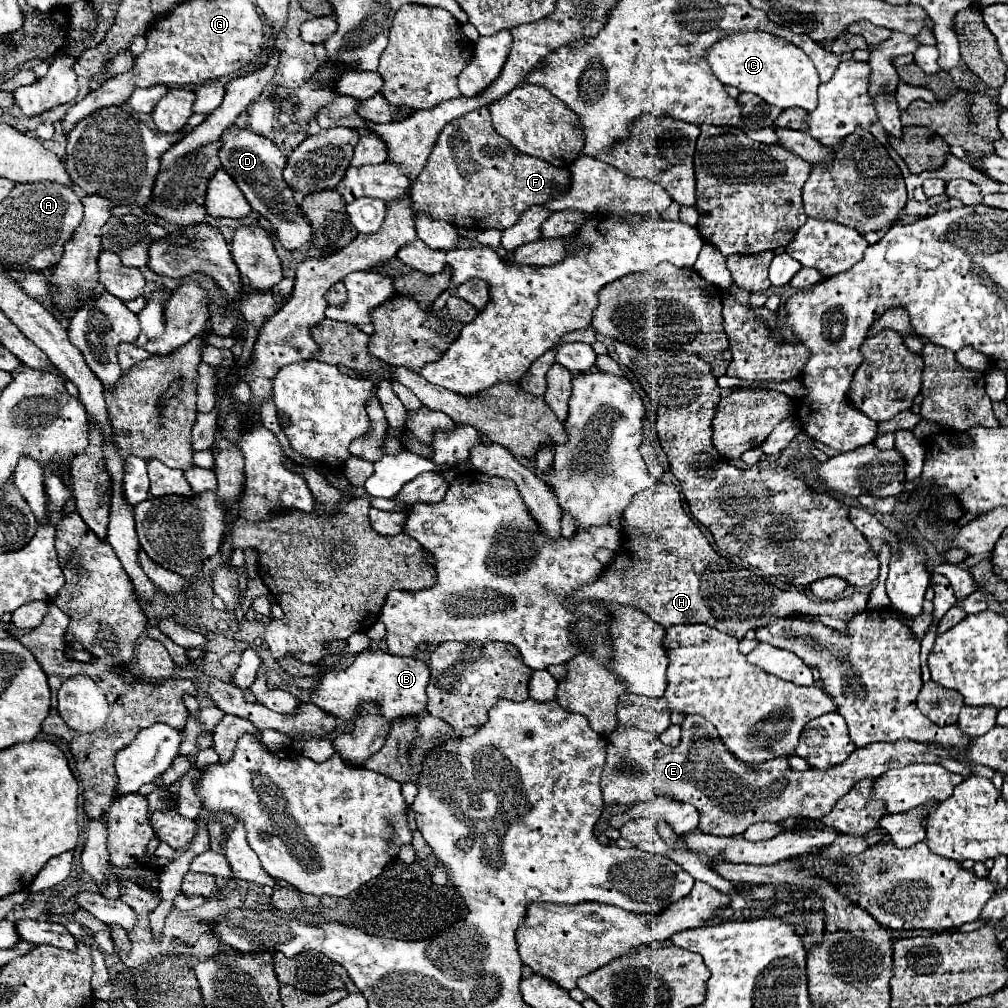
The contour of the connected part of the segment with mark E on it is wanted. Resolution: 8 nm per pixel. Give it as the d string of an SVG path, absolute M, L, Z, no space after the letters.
M687 715L681 723L681 733L681 743L677 747L669 747L659 743L659 739L649 741L647 731L617 727L607 737L607 763L601 775L605 805L633 807L663 795L695 805L701 815L699 829L703 833L733 837L761 821L777 823L787 817L807 817L817 821L865 777L879 777L889 769L905 767L909 763L937 763L941 757L949 757L941 745L903 739L895 743L871 743L855 749L847 761L833 765L831 769L807 769L799 773L789 767L787 757L777 757L763 765L749 767L723 745L715 725L701 715Z

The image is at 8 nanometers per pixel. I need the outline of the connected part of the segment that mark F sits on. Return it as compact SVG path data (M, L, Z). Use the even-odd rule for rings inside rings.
M487 107L449 121L411 187L411 211L465 229L503 229L531 205L543 205L571 187L571 173L543 159L517 153L493 125Z

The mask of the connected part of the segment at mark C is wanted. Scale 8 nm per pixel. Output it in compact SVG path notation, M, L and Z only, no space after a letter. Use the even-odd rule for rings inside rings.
M763 31L731 33L705 51L705 61L723 85L755 93L771 105L781 109L801 107L805 111L813 111L817 107L819 75L811 59L797 45L791 45L785 39Z

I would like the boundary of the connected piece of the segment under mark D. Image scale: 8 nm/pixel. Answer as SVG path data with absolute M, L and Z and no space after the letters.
M239 129L237 133L231 131L221 137L219 159L221 159L221 167L235 179L235 183L243 191L245 199L253 207L253 211L261 213L263 217L267 217L273 223L273 227L277 229L279 241L285 249L295 251L309 243L311 227L309 227L305 215L301 213L301 209L295 205L293 191L283 181L281 173L283 173L287 159L273 141L269 141L263 135L253 133L249 129Z

